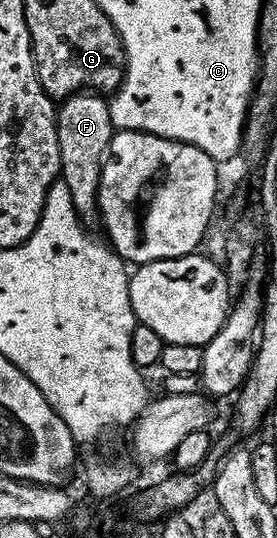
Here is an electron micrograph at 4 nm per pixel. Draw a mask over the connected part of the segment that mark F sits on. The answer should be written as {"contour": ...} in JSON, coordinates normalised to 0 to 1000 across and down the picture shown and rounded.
{"contour":[[[329,167],[267,171],[209,195],[199,210],[206,234],[206,271],[213,273],[213,325],[249,346],[264,366],[264,390],[278,390],[303,418],[361,407],[357,340],[372,314],[372,290],[419,238],[401,225],[401,195],[368,177]]]}

